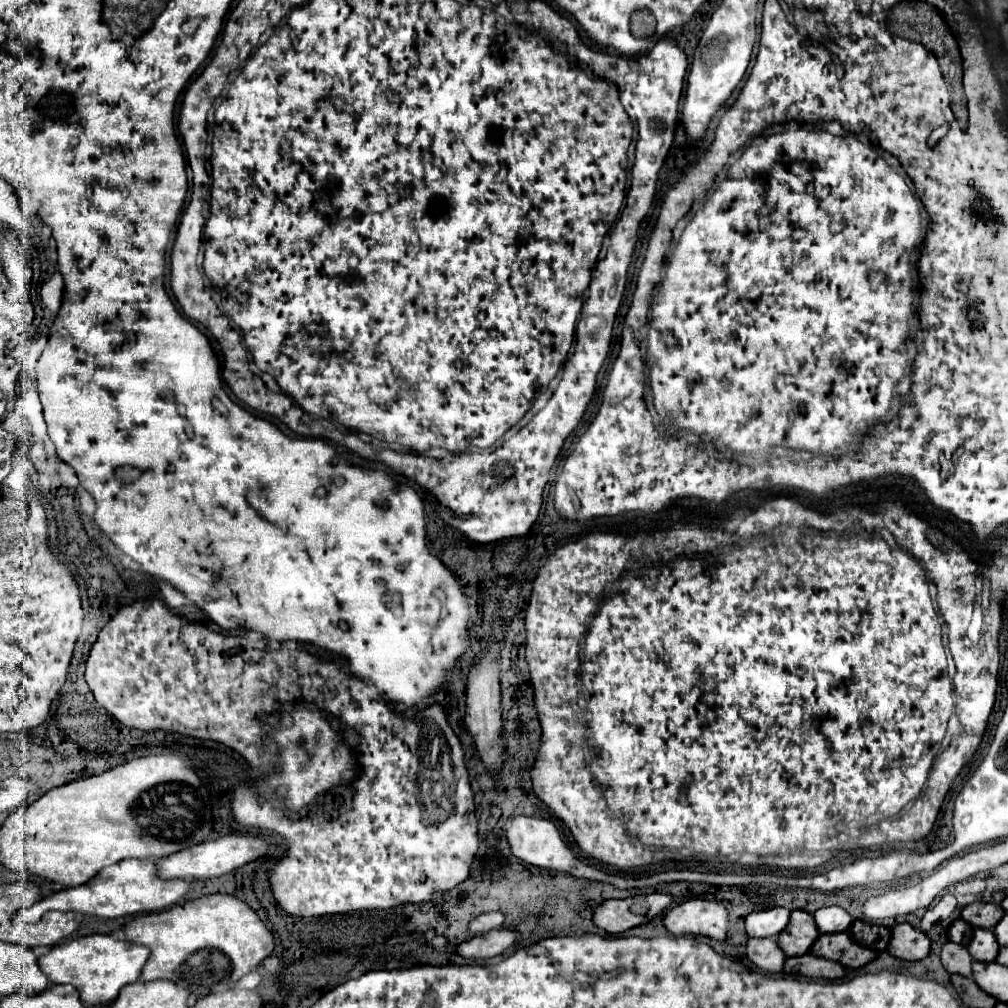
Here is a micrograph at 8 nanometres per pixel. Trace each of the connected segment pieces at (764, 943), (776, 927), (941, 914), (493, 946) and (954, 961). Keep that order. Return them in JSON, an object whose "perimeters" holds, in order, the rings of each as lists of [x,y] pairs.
{"perimeters":[[[[749,939],[747,941],[747,957],[763,971],[777,973],[783,969],[785,953],[781,953],[775,939]]],[[[773,907],[745,917],[747,937],[777,937],[789,923],[789,909]]],[[[943,895],[941,899],[939,899],[939,903],[935,905],[935,907],[931,907],[925,915],[923,915],[923,919],[921,919],[921,929],[923,931],[929,931],[937,921],[943,921],[943,919],[947,919],[953,911],[955,911],[955,905],[957,905],[957,901],[955,901],[955,897],[953,895]]],[[[495,929],[495,931],[489,931],[485,935],[463,941],[457,947],[457,953],[461,957],[467,957],[467,959],[487,959],[487,957],[501,955],[509,945],[513,945],[513,941],[515,941],[513,931]]],[[[945,943],[941,949],[941,965],[949,971],[949,973],[959,973],[969,977],[971,975],[971,961],[973,957],[969,955],[969,951],[957,943]]]]}

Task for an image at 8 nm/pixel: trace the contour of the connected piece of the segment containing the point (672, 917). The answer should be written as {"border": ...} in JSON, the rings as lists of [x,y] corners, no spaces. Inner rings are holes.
{"border":[[[691,899],[675,905],[663,917],[663,925],[673,935],[705,935],[711,939],[725,939],[727,909],[713,901]]]}

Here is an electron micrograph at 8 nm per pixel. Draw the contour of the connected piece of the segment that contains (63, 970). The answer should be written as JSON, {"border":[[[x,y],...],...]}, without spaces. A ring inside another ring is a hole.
{"border":[[[87,935],[61,943],[61,947],[53,947],[49,953],[41,955],[37,963],[51,983],[71,983],[79,991],[83,1003],[103,1005],[115,1001],[123,985],[139,981],[147,959],[149,949],[143,945],[125,943],[109,935]]]}

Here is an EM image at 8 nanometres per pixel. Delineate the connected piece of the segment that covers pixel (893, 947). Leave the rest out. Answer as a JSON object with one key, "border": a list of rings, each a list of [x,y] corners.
{"border":[[[901,923],[893,927],[891,941],[889,941],[889,953],[905,961],[923,959],[929,953],[929,937],[923,931],[911,927],[909,923]]]}

